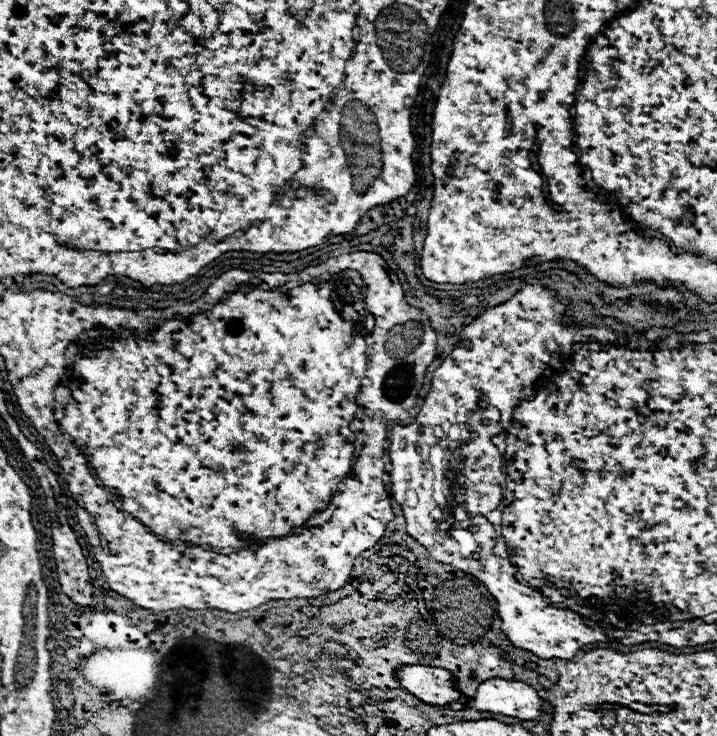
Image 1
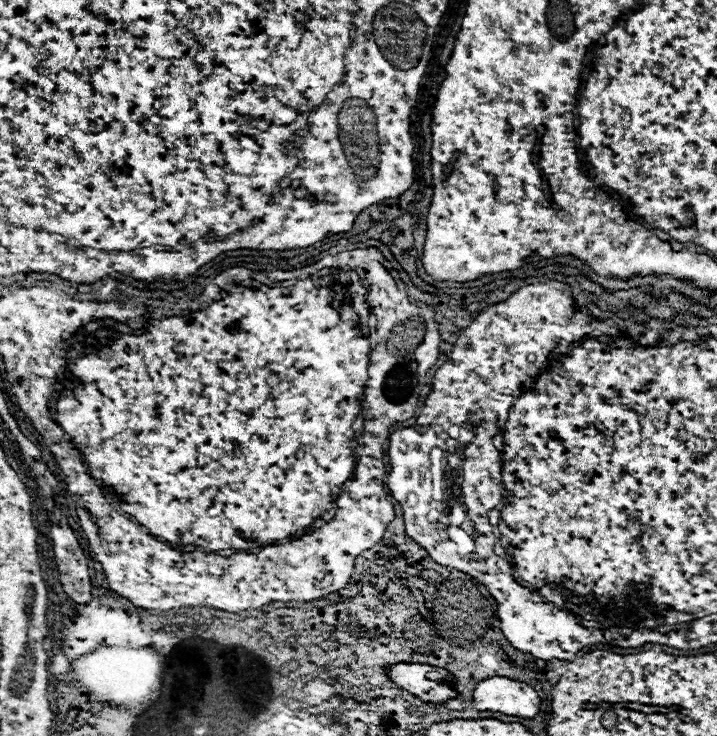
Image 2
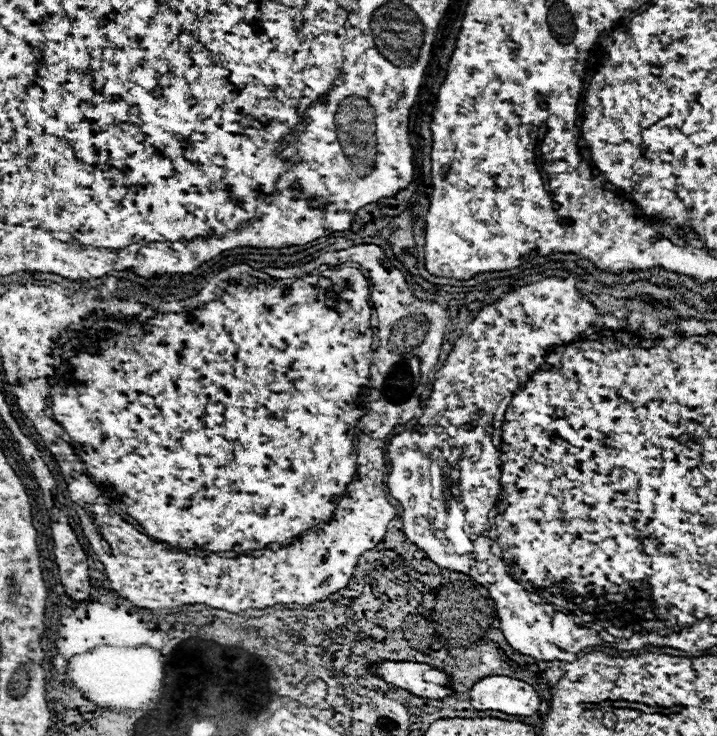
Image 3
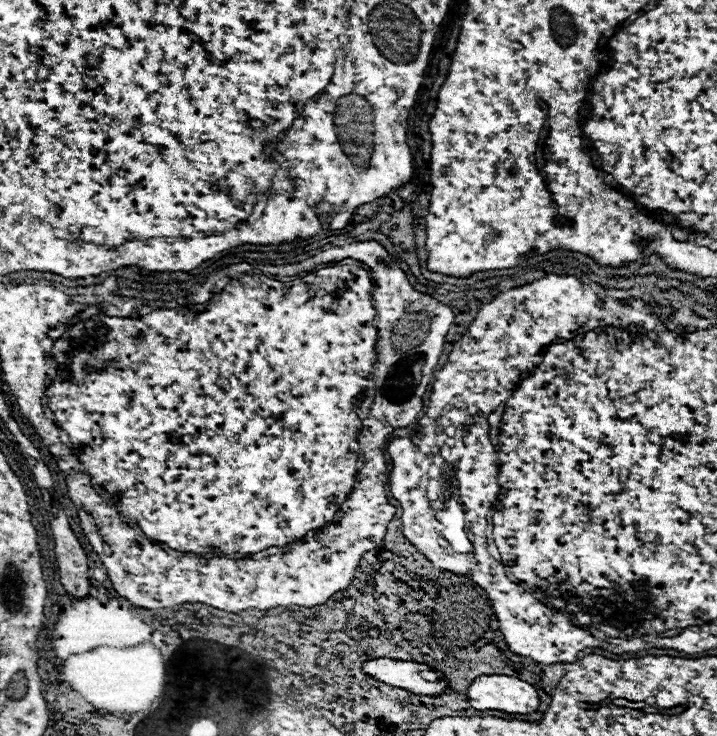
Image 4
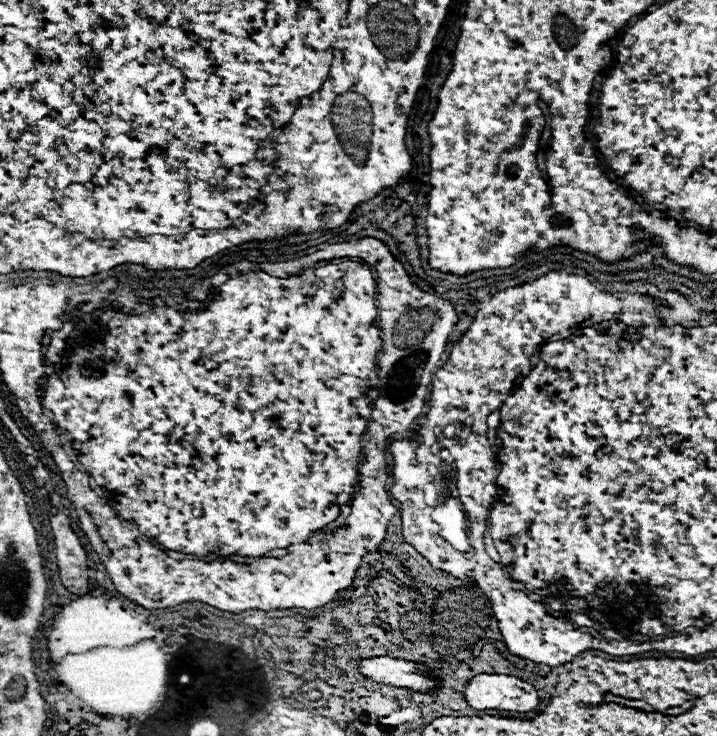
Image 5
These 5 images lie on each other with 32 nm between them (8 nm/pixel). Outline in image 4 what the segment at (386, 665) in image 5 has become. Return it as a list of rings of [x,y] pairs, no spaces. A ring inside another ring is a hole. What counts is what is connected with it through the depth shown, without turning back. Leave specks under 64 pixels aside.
[[[380,658],[380,660],[372,660],[364,664],[364,670],[374,676],[376,680],[382,680],[390,686],[396,688],[404,688],[412,694],[420,694],[420,696],[442,696],[446,692],[444,684],[436,684],[436,682],[426,682],[420,672],[422,670],[430,670],[430,666],[426,664],[418,664],[418,662],[404,662],[404,660],[390,660],[390,658]]]

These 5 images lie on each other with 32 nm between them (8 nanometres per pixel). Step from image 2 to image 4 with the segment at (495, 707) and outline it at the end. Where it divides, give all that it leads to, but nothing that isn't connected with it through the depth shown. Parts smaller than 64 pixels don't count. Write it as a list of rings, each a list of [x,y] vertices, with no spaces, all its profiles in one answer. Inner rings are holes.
[[[504,674],[476,678],[466,694],[468,694],[470,706],[476,710],[532,714],[540,706],[540,698],[534,686]]]

